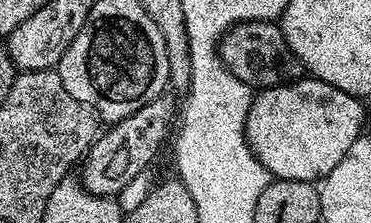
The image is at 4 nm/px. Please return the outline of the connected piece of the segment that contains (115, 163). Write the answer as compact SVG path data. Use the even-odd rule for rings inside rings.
M161 95L154 98L146 107L134 111L134 115L109 124L108 130L105 133L103 130L97 136L83 162L83 165L85 164L84 173L82 172L84 188L99 197L116 197L159 155L164 140L167 137L169 140L170 130L178 113L178 101L168 96ZM168 128L170 128L169 133Z

